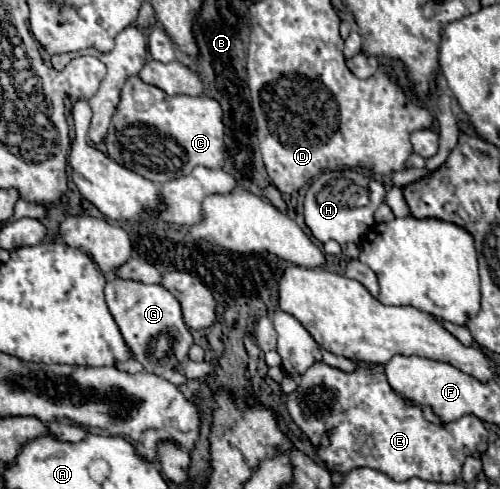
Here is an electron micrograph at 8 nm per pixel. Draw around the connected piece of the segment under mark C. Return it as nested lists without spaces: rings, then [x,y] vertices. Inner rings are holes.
[[[129,77],[121,91],[121,103],[113,117],[109,135],[105,139],[109,157],[139,173],[141,177],[153,183],[165,183],[177,179],[181,175],[189,175],[193,167],[203,165],[209,169],[217,169],[223,165],[223,111],[215,99],[209,97],[187,97],[187,95],[167,95],[155,85],[143,83],[139,77]]]

